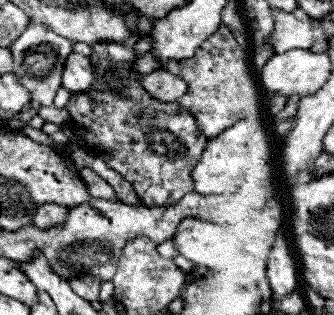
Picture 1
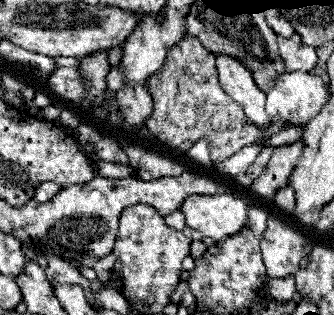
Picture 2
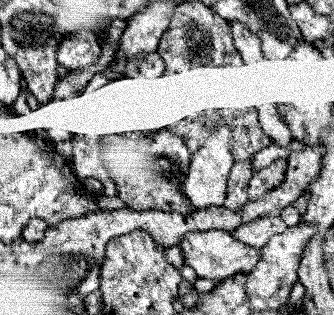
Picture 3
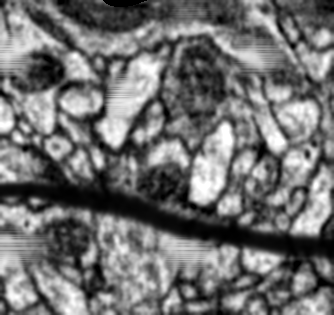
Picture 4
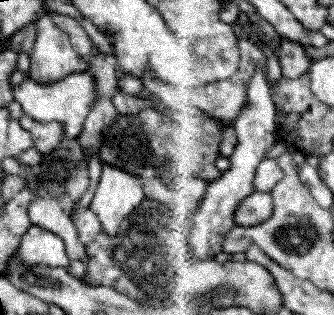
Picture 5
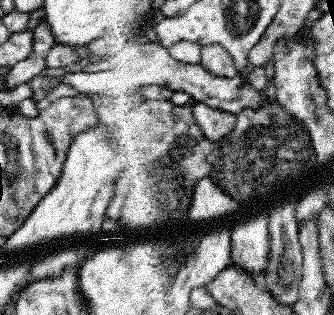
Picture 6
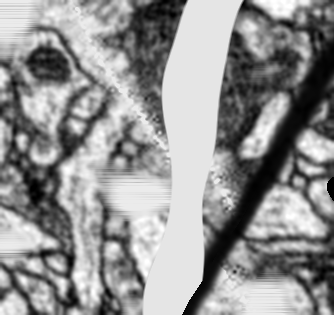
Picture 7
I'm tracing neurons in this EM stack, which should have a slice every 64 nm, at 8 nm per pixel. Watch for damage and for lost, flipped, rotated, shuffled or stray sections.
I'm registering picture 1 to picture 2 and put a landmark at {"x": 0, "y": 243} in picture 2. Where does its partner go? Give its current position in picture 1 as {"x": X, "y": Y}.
{"x": 3, "y": 265}

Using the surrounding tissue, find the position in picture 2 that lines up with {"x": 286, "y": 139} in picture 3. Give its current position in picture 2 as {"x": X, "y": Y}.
{"x": 276, "y": 128}

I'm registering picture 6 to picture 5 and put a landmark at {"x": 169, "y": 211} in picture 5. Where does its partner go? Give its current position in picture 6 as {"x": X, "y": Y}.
{"x": 218, "y": 151}

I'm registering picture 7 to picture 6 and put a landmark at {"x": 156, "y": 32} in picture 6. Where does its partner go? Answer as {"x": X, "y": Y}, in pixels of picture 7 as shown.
{"x": 46, "y": 161}

